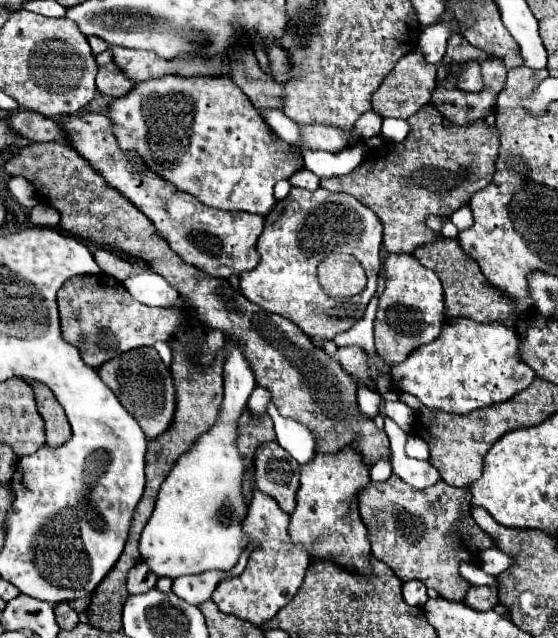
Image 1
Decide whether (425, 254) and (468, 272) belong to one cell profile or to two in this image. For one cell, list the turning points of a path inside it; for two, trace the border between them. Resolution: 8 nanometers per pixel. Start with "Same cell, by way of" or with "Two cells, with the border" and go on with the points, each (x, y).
Same cell, by way of (441, 248)

